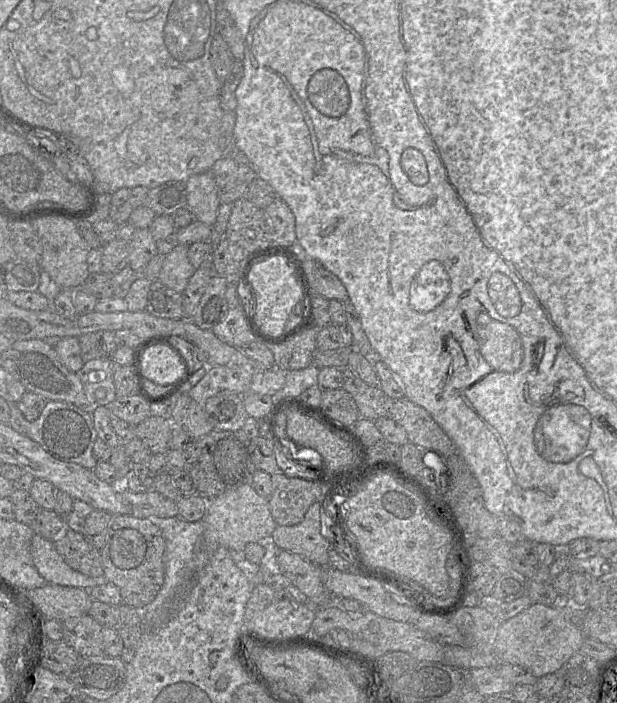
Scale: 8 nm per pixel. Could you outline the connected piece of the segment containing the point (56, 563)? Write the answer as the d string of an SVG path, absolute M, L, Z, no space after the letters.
M34 534L31 540L34 566L47 583L91 590L105 584L106 578L89 577L72 569L57 551L54 542Z

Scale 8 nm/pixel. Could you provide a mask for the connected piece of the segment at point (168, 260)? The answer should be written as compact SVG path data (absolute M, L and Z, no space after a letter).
M178 244L165 255L157 280L182 293L195 271L188 258L188 245Z

